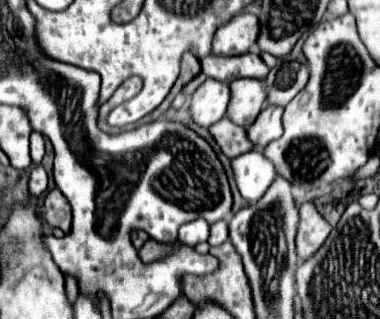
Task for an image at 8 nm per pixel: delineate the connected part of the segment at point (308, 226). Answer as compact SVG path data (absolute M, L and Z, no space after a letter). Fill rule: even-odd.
M313 201L303 203L299 231L297 231L297 253L301 261L311 257L323 245L329 231L331 231L331 225L321 217L315 203Z

